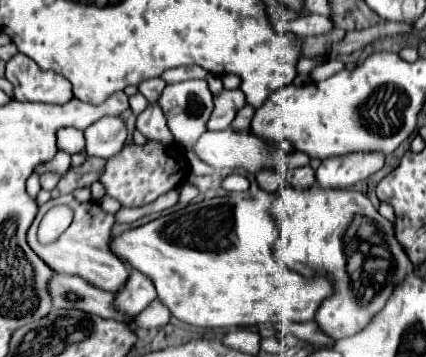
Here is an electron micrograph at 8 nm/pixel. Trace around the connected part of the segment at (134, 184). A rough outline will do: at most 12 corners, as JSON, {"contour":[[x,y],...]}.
{"contour":[[158,140],[126,144],[98,180],[122,206],[186,180],[186,156]]}

